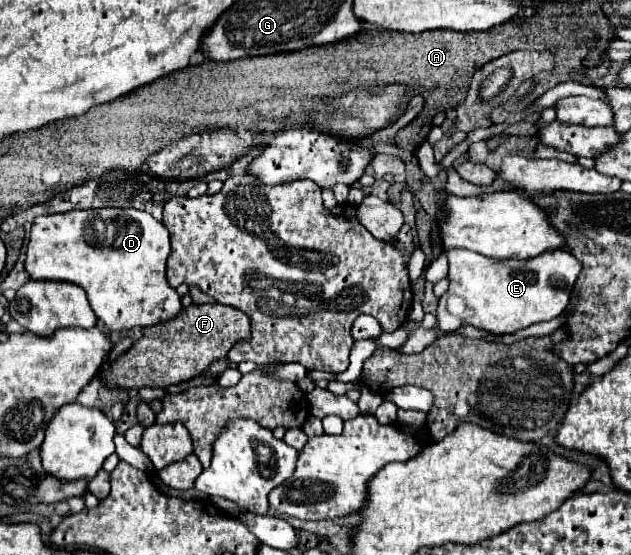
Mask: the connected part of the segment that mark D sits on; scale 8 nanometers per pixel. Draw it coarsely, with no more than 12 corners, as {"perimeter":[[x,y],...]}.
{"perimeter":[[135,208],[35,218],[33,280],[83,286],[111,332],[181,312],[169,232]]}

